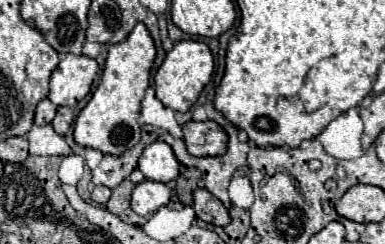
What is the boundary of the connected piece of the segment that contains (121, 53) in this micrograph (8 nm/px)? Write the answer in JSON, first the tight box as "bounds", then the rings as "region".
{"bounds":[73,22,155,154],"region":[[[137,22],[131,34],[113,46],[109,46],[107,64],[101,74],[101,82],[93,92],[87,106],[79,112],[73,128],[75,142],[79,146],[97,148],[103,154],[123,154],[133,148],[141,138],[141,128],[137,126],[137,116],[145,90],[149,88],[149,74],[155,62],[155,44],[143,22]]]}

